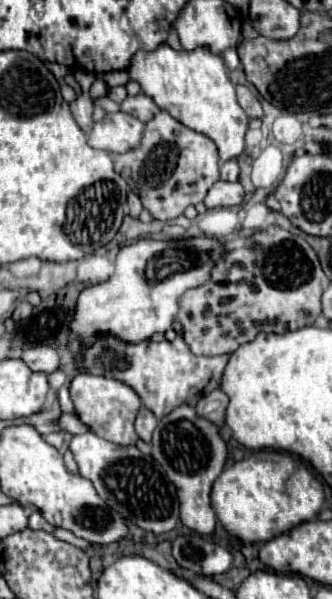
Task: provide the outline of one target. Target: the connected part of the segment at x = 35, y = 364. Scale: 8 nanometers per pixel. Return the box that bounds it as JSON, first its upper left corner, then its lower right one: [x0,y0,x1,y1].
[21,346,59,374]

